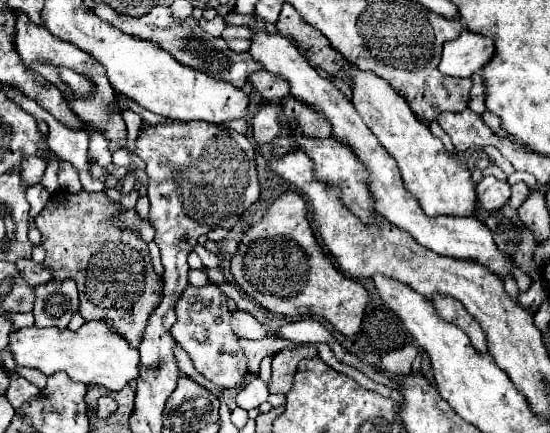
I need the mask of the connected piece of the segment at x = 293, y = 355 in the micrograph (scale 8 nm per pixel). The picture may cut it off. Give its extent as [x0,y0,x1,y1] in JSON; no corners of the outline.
[269,344,319,394]

